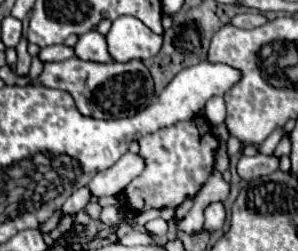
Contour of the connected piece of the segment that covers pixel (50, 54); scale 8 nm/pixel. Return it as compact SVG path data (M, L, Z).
M58 44L58 46L46 46L40 50L38 58L42 62L60 62L60 60L68 60L74 56L74 50L64 46L64 44Z

